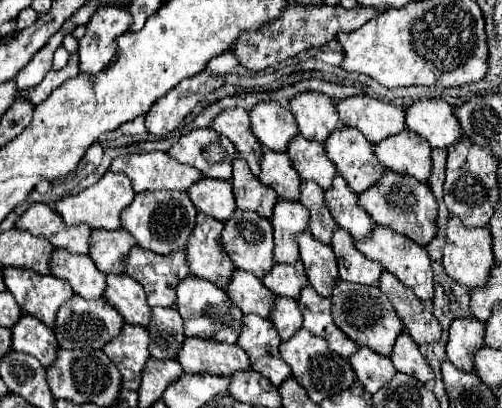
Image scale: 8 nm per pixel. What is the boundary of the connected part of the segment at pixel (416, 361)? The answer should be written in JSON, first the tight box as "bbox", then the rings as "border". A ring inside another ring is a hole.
{"bbox":[389,333,435,383],"border":[[[403,333],[401,337],[397,337],[393,353],[391,353],[389,359],[393,361],[393,365],[395,365],[397,371],[407,373],[411,377],[417,377],[421,383],[427,383],[427,381],[431,381],[435,377],[433,369],[429,367],[429,363],[421,355],[419,345],[407,333]]]}

